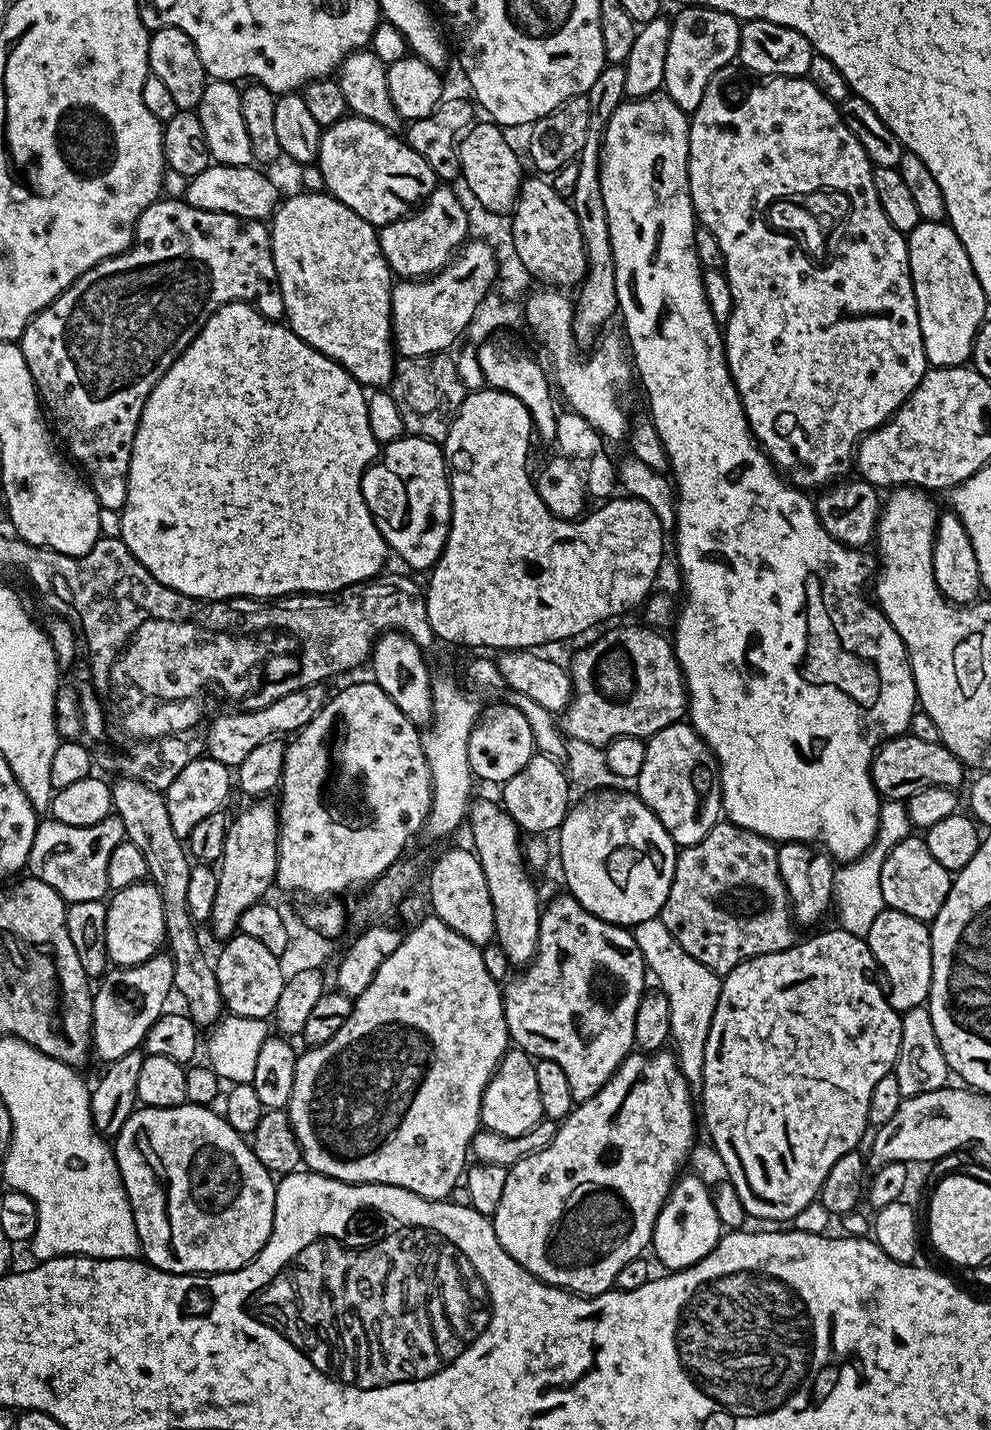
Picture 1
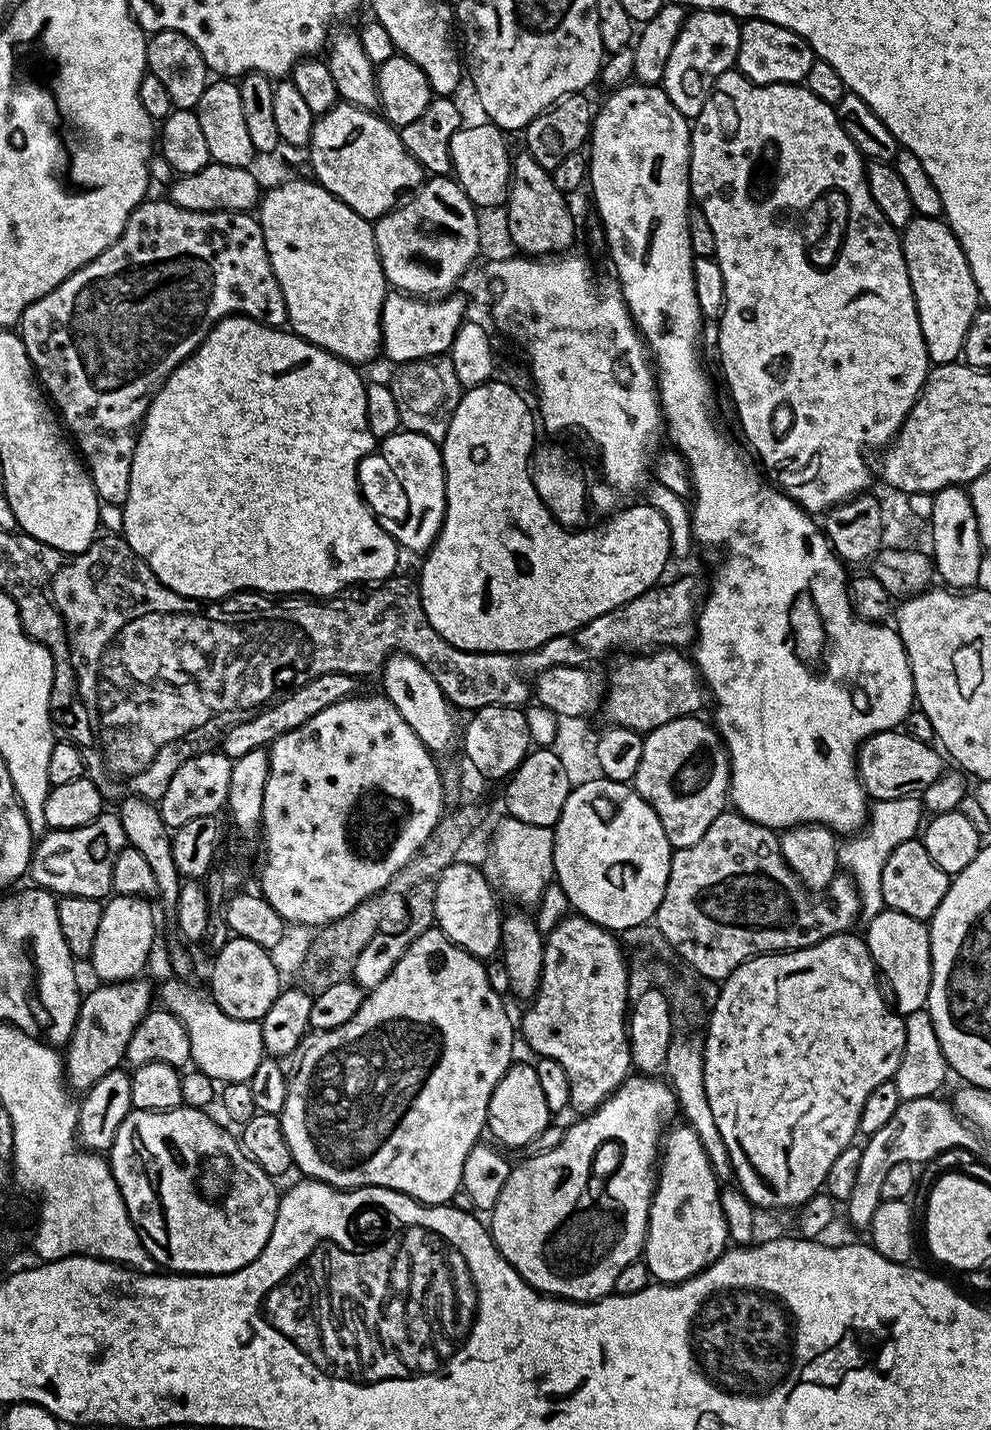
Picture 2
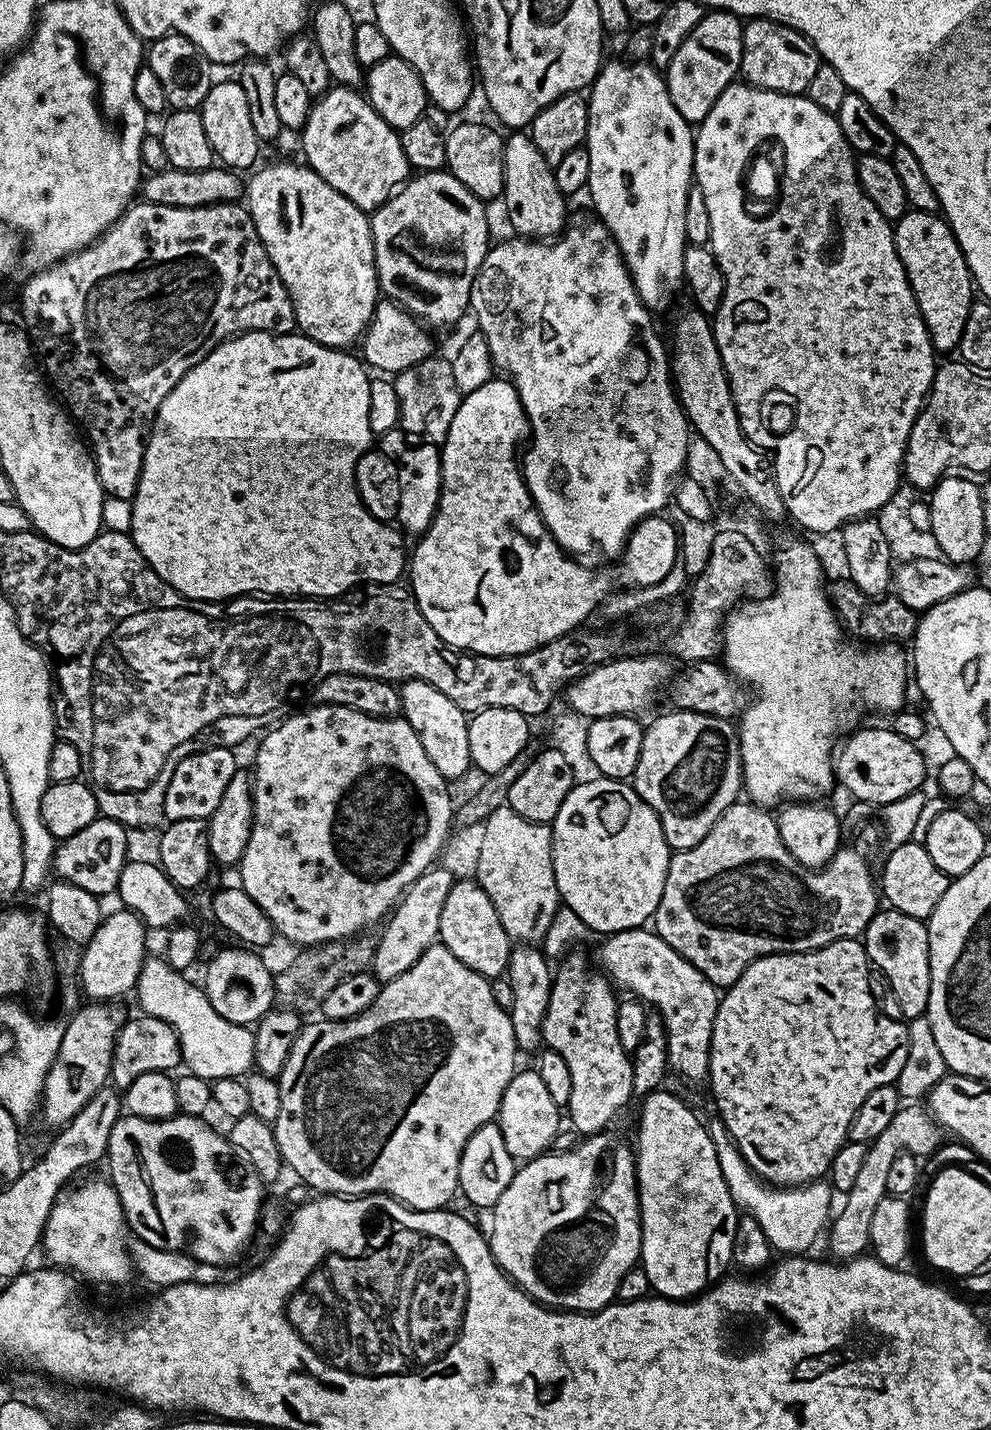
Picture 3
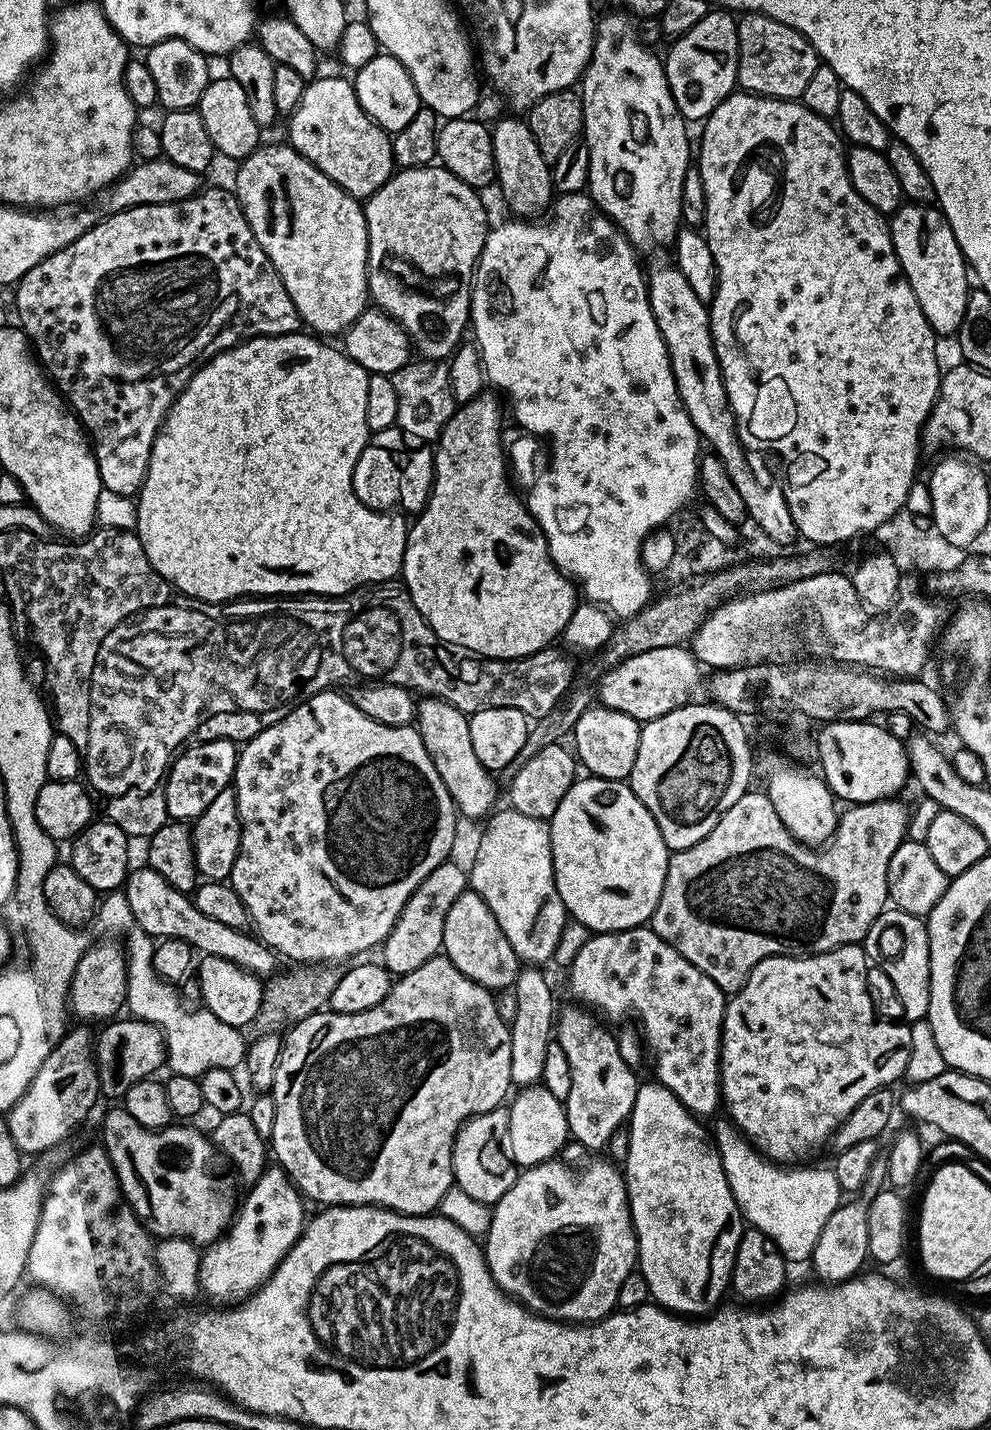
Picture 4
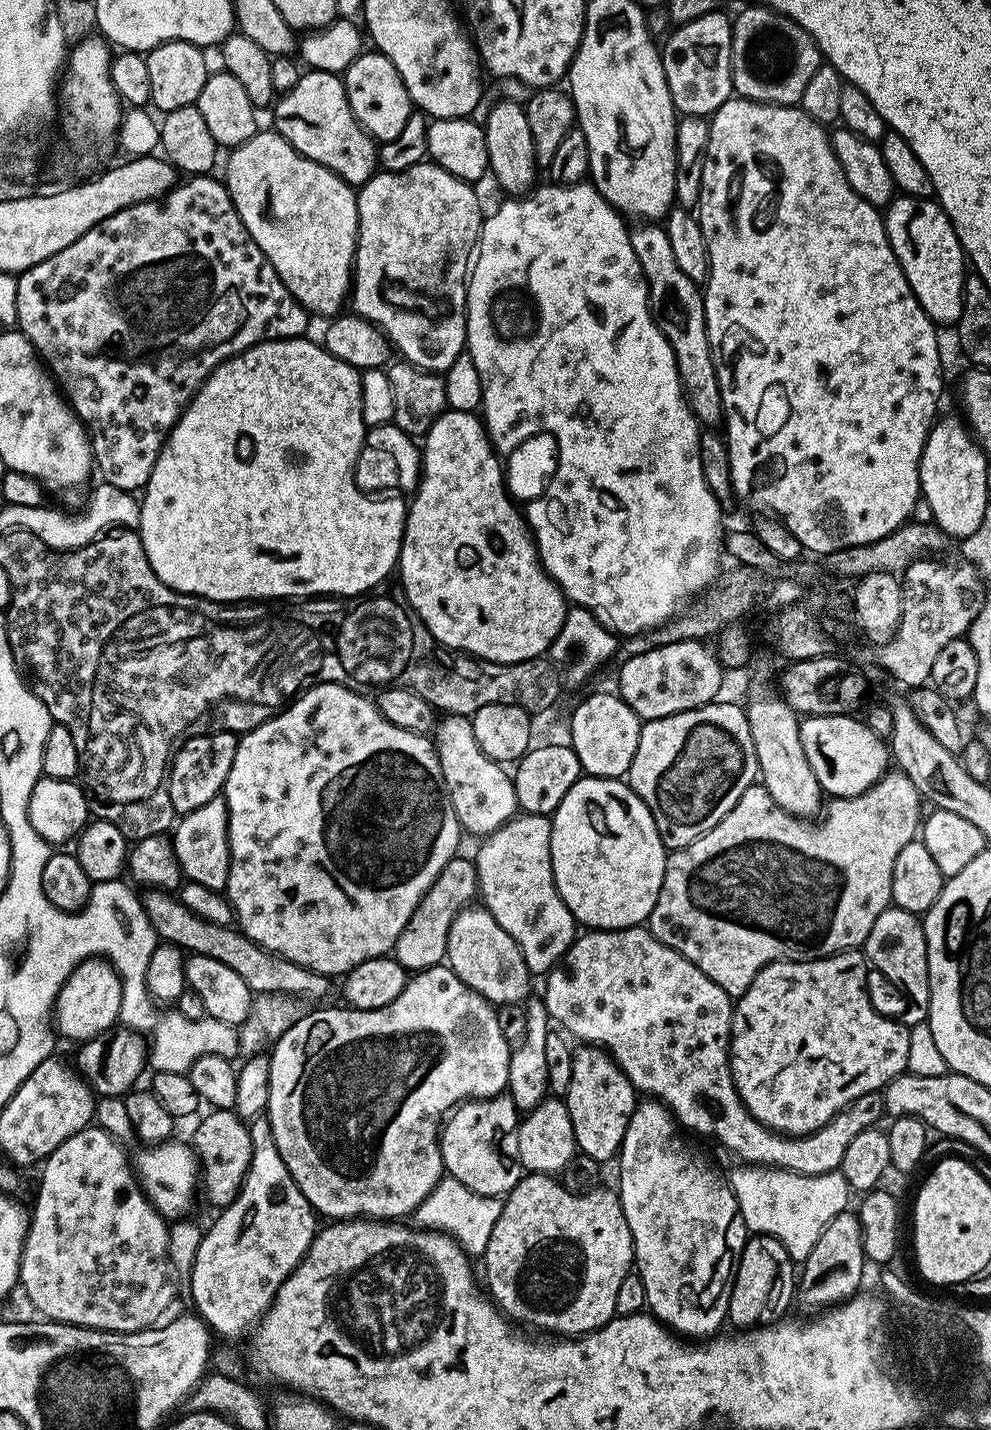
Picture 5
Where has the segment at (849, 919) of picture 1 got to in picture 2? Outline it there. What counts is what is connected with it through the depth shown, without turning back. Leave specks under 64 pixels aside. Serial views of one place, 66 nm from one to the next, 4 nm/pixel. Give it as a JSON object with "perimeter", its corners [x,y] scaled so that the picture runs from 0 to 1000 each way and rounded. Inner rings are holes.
{"perimeter":[[[924,557],[883,559],[877,563],[877,571],[869,583],[857,585],[854,590],[849,590],[845,592],[847,605],[855,612],[860,613],[867,625],[871,644],[880,643],[893,636],[890,628],[890,608],[906,591],[925,585],[932,573],[930,569],[932,570],[931,560]]]}

